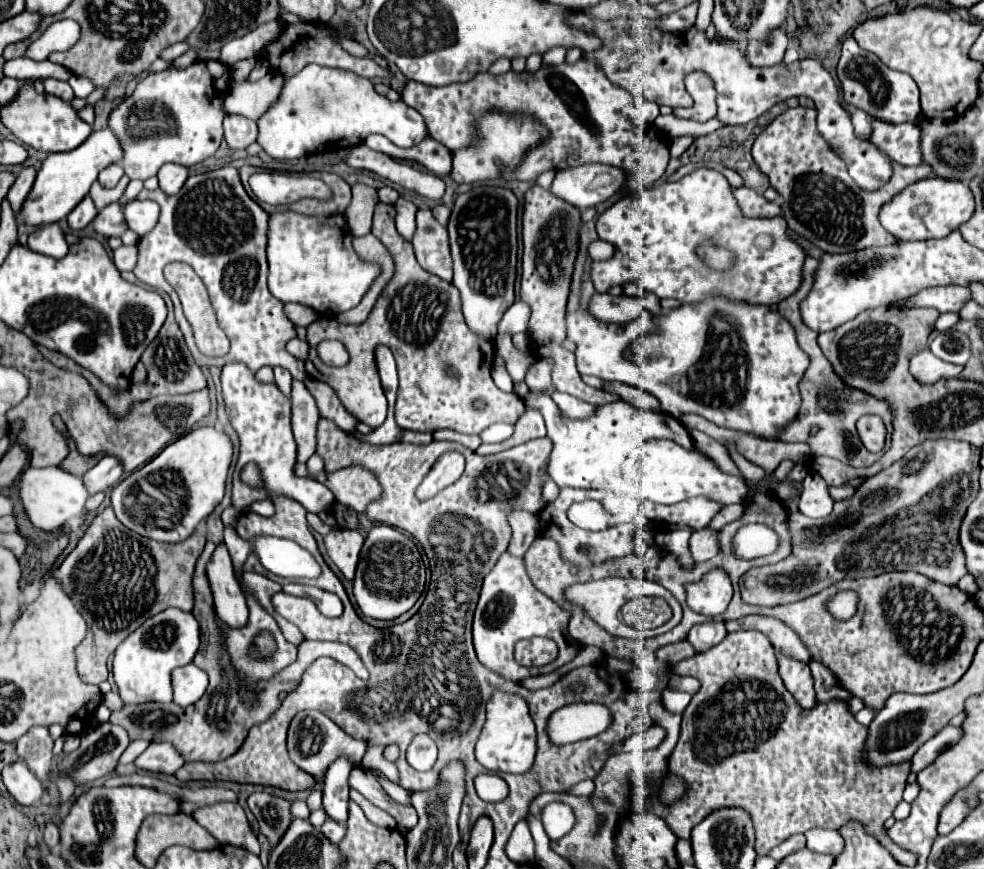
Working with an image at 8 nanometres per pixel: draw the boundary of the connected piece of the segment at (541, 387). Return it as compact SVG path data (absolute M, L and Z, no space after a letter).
M542 359L534 363L525 376L525 382L532 391L546 391L552 393L554 386L551 378L553 362L551 359Z

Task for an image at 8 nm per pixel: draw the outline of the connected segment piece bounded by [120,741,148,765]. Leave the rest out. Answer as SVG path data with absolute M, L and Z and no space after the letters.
M134 741L134 743L130 743L128 745L128 749L122 753L122 757L120 757L120 765L126 765L126 763L134 763L134 759L146 749L148 745L144 743L144 741Z

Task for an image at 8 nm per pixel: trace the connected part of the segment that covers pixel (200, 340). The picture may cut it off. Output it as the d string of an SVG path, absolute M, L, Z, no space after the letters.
M170 263L164 267L164 277L174 287L174 291L178 293L178 297L182 301L184 315L186 315L188 323L192 325L196 347L200 349L200 353L213 357L227 354L230 349L230 341L224 335L224 331L218 327L218 321L214 319L214 309L210 307L210 299L206 295L206 289L202 287L202 279L198 279L198 275L194 275L194 269L186 267L186 263Z

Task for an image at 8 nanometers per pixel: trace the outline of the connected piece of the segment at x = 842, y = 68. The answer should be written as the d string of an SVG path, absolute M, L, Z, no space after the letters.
M846 37L842 43L842 55L836 67L836 75L844 93L844 101L850 107L862 109L876 121L884 123L918 123L922 117L920 101L918 101L918 85L910 81L910 75L888 69L880 59L872 57L872 53L858 47L854 37Z

